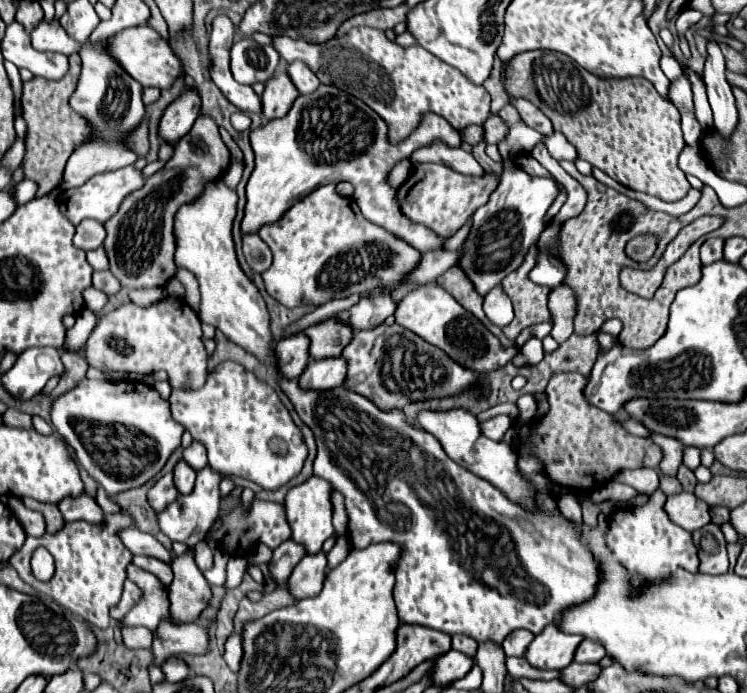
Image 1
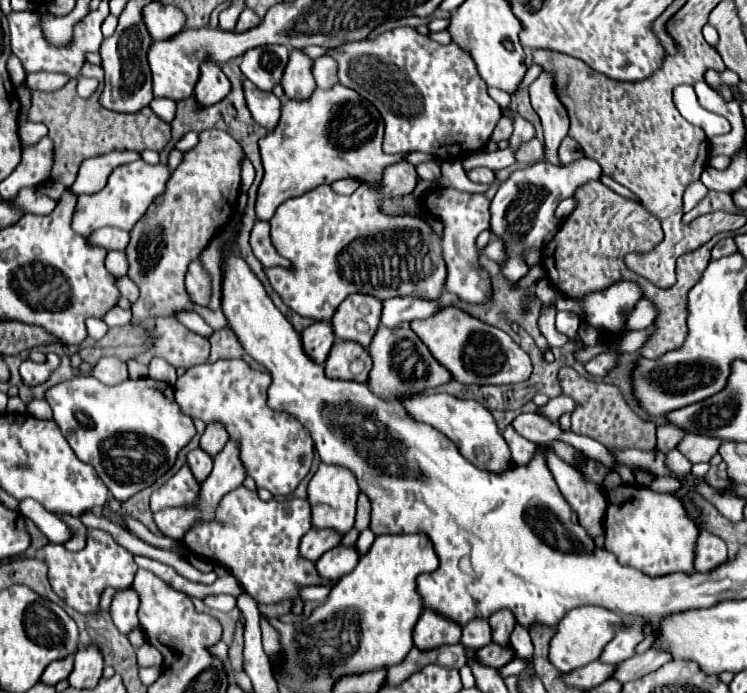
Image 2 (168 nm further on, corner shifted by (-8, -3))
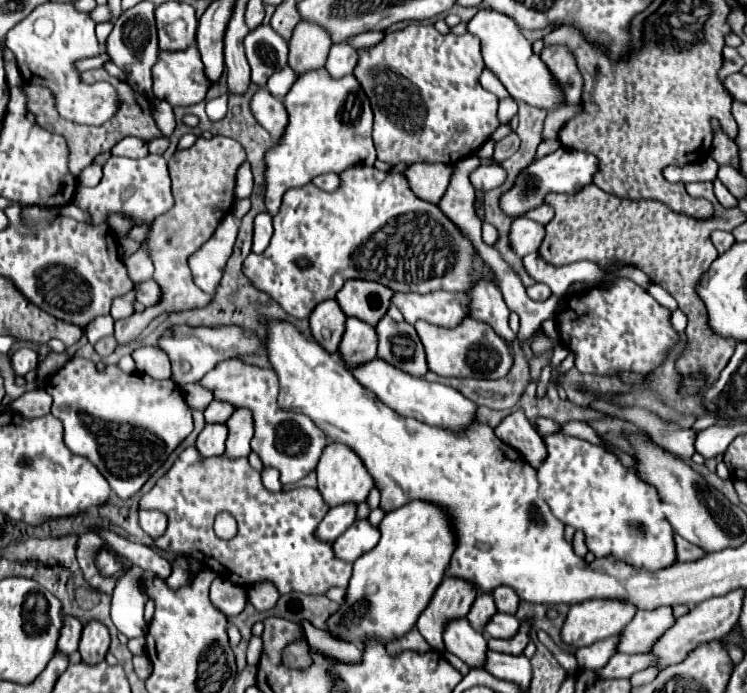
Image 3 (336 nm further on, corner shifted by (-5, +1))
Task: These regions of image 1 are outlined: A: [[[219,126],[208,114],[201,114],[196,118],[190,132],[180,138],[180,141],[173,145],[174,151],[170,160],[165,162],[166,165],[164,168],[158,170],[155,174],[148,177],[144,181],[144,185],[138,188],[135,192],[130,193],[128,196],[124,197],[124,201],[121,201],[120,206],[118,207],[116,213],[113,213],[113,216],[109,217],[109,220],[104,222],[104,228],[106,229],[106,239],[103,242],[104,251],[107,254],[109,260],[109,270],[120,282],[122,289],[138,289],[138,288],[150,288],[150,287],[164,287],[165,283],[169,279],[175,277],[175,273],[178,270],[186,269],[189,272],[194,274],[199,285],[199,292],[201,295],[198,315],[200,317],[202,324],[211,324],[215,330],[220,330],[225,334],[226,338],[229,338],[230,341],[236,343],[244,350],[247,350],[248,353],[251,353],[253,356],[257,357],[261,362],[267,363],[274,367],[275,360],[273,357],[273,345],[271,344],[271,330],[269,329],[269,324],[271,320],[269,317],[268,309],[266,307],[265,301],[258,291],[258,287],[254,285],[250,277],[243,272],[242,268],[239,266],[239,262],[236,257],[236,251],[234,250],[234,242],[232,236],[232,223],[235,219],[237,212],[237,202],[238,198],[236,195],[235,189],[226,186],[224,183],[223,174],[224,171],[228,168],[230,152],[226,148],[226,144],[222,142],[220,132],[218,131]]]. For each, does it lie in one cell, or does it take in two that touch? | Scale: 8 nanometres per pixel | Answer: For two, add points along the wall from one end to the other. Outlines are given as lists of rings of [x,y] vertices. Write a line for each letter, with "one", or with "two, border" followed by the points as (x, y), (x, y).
A: two, border (222, 177), (215, 177), (206, 182), (199, 192), (174, 214), (173, 262), (177, 270)

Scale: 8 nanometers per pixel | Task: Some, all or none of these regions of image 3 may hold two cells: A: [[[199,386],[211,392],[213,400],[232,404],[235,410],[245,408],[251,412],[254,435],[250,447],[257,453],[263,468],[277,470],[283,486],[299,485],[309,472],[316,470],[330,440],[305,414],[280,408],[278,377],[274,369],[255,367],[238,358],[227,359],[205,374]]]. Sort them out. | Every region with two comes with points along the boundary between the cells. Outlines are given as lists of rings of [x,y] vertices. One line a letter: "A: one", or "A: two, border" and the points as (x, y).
A: one

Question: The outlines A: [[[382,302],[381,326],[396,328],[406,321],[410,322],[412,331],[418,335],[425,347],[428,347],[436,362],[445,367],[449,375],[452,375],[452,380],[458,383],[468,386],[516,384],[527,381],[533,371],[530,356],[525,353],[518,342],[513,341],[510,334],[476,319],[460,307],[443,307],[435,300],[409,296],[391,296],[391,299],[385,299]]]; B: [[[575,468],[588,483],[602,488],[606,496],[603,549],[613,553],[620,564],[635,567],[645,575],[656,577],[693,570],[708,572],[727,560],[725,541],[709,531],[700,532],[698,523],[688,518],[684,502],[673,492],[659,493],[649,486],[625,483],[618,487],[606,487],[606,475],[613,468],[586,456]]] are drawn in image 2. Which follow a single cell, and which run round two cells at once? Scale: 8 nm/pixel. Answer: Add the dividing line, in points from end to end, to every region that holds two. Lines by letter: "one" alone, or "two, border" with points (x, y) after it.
A: two, border (443, 309), (430, 317), (414, 319), (410, 322)
B: two, border (699, 531), (694, 543), (693, 566), (695, 569)

